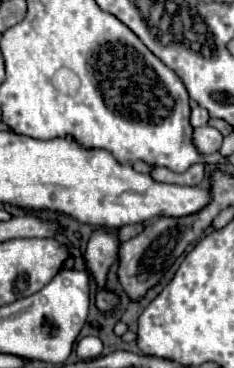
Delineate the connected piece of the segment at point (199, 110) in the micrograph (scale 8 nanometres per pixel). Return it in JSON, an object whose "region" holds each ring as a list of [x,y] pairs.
{"region":[[[192,102],[190,106],[192,106],[192,118],[190,118],[192,126],[194,126],[194,128],[198,128],[198,126],[206,126],[206,124],[208,124],[208,120],[210,120],[210,116],[208,116],[206,108],[198,106],[196,102]]]}

